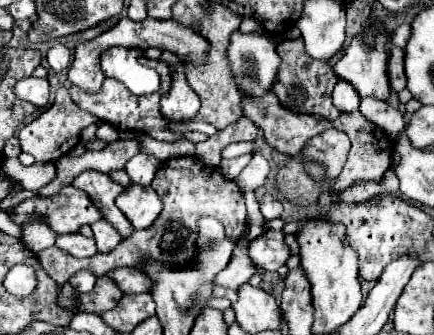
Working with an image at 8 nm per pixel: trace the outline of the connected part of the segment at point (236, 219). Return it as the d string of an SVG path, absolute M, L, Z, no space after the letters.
M195 156L171 158L161 164L157 170L151 186L163 200L163 212L153 222L153 226L145 230L135 230L131 238L125 238L115 250L109 254L95 254L87 260L77 260L67 252L51 246L39 252L39 262L43 270L57 282L59 288L77 272L77 270L91 270L95 276L105 276L109 270L119 266L133 266L139 268L139 258L155 258L159 262L169 262L169 266L189 266L199 254L197 238L199 238L199 220L201 218L215 218L225 226L227 238L241 238L247 230L247 209L243 193L233 180L223 178L217 168L203 164Z

